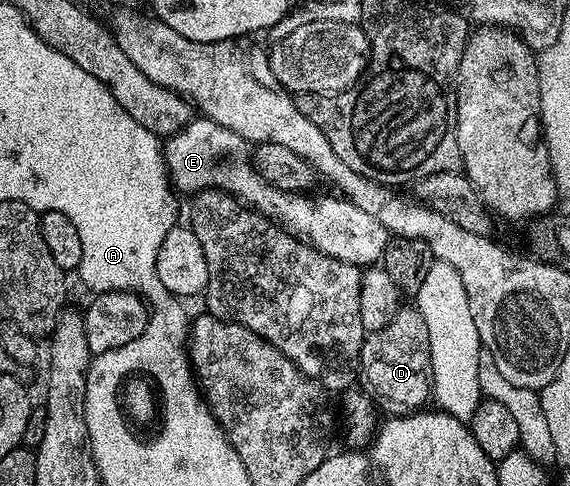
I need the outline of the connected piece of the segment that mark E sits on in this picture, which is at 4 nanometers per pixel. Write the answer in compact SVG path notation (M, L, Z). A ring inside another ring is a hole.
M192 118L180 132L166 137L163 160L167 163L167 178L176 193L198 194L208 190L230 192L240 205L247 207L248 204L266 219L282 222L298 239L310 244L321 254L360 266L375 266L383 259L389 233L385 226L381 226L381 222L377 222L377 218L373 218L373 214L365 214L365 210L338 195L310 200L310 195L286 192L266 184L255 167L252 145L241 138L241 134L217 122Z

